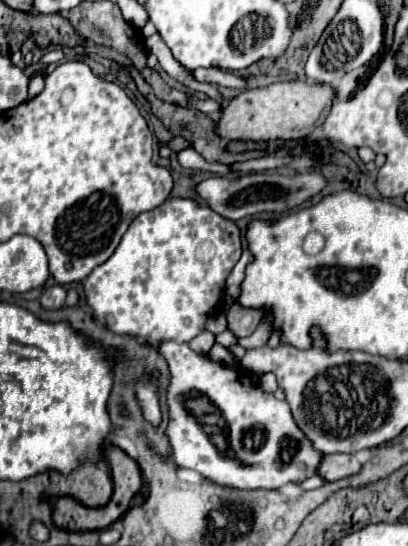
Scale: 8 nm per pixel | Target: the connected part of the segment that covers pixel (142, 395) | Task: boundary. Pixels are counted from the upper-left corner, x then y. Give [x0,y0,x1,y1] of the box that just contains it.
[137,382,161,424]

